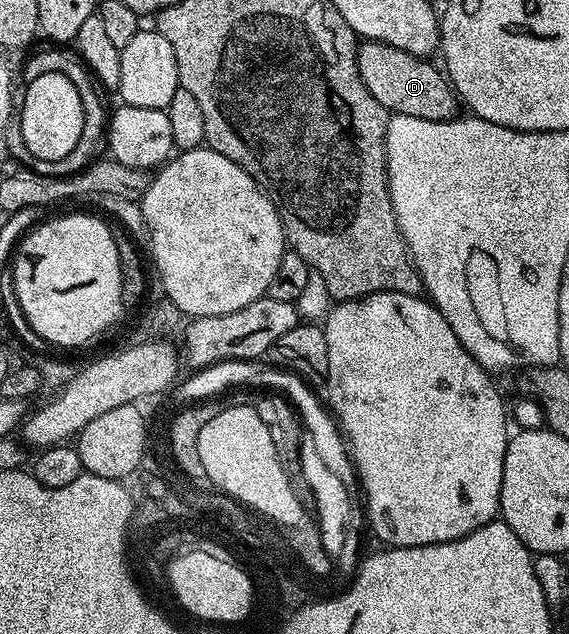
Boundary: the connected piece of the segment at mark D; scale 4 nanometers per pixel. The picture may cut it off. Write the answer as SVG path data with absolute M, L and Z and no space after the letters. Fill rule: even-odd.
M366 40L357 50L359 78L363 78L363 86L371 90L371 98L375 98L386 112L431 122L452 120L458 115L459 97L448 75L438 65L437 69L429 63L433 62L378 40Z

